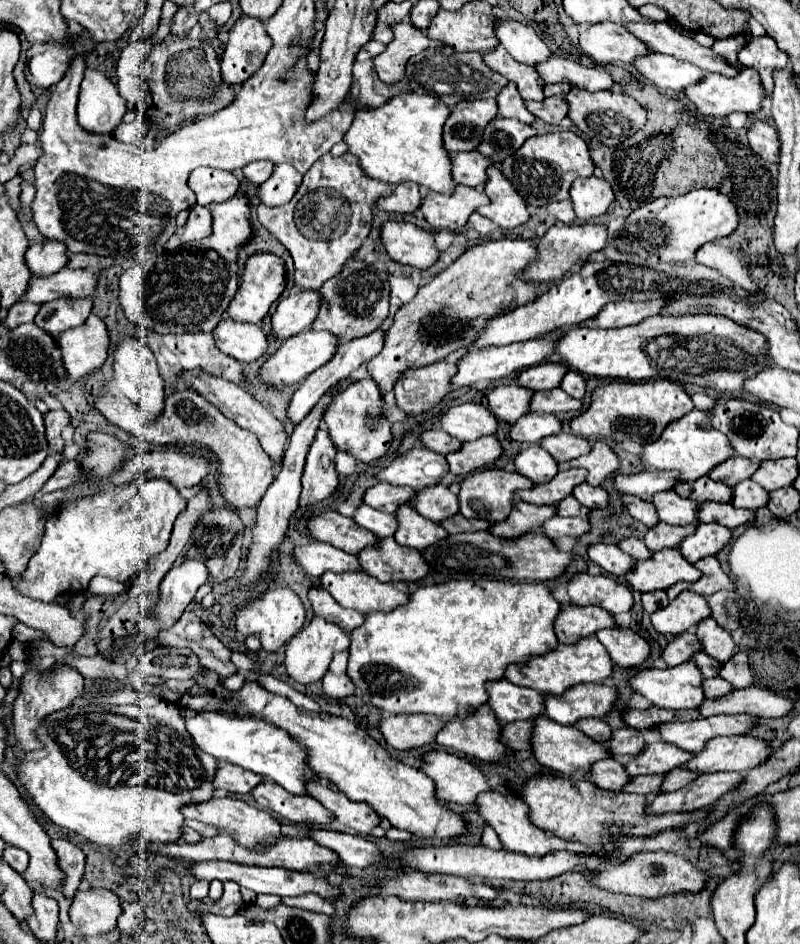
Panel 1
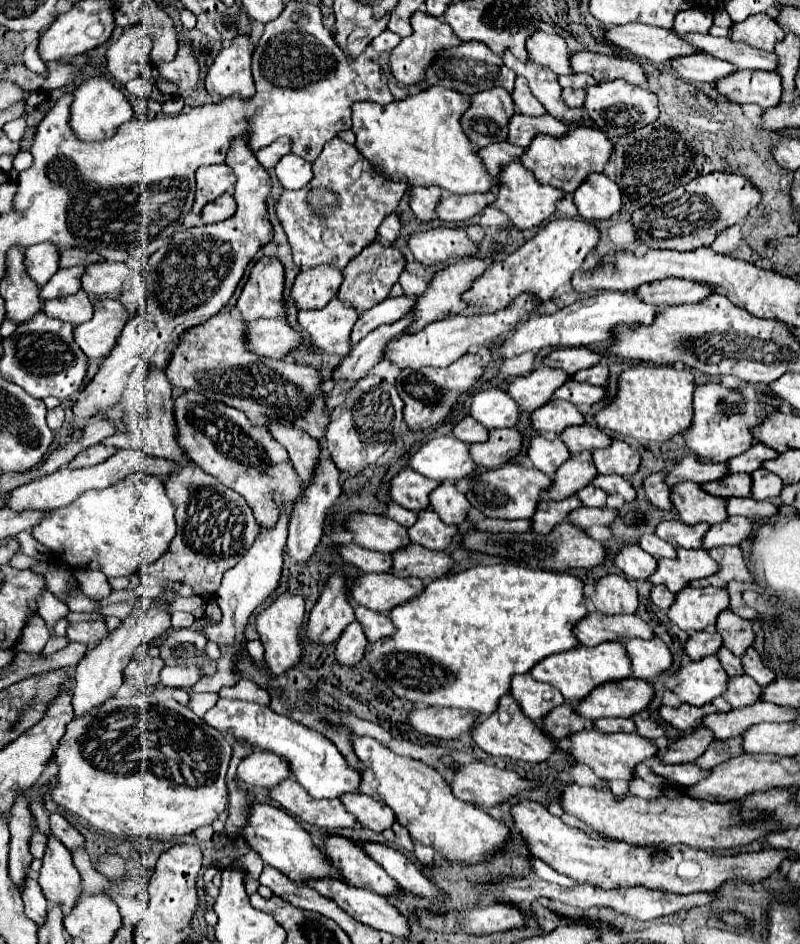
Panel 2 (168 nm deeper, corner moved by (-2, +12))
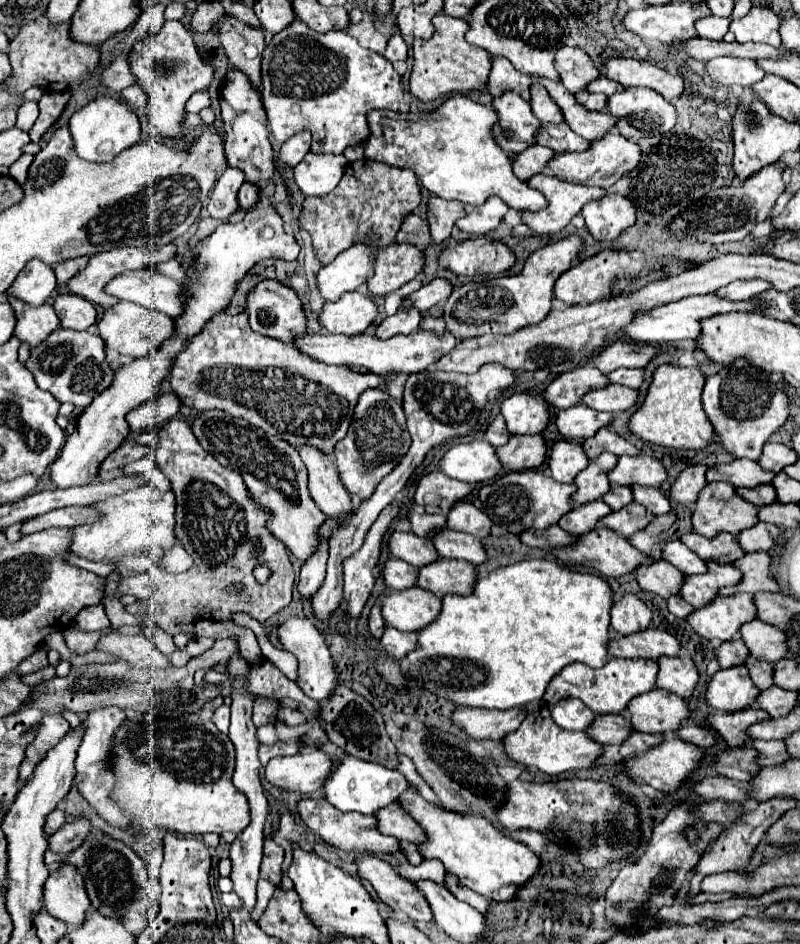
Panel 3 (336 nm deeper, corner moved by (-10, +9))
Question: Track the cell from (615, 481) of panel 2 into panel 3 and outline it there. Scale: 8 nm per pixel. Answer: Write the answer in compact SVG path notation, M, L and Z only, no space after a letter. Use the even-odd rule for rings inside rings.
M631 487L633 489L633 497L637 503L645 505L649 513L653 515L663 515L671 511L671 501L657 489L657 487Z

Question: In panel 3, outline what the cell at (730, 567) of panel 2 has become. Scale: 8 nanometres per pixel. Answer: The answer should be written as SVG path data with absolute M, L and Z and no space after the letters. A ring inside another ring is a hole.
M747 553L745 557L737 559L737 563L733 563L741 573L743 579L737 587L727 587L721 589L721 595L735 595L739 591L747 591L747 593L759 593L759 591L779 591L777 581L771 577L769 565L771 565L771 557L769 553Z

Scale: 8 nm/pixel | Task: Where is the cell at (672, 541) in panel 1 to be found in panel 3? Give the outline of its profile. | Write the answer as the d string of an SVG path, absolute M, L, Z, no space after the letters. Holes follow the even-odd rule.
M697 533L693 535L685 535L685 539L681 539L693 553L701 555L701 559L705 561L715 561L721 565L733 563L739 557L745 555L745 551L741 549L737 535L719 535L717 539L705 539Z

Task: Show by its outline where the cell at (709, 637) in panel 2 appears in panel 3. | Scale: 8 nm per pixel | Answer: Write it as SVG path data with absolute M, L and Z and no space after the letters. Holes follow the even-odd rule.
M741 639L737 641L729 641L723 643L717 651L717 661L721 665L721 669L729 669L729 667L737 667L737 665L745 665L747 657L749 657L749 649L745 643L741 643Z

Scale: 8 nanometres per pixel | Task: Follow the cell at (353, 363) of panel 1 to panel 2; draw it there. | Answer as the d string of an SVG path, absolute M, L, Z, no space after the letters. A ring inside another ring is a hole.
M399 296L399 298L387 298L381 304L377 304L377 308L371 308L369 312L363 312L361 318L355 322L351 336L349 336L349 346L355 346L363 336L367 336L369 332L373 332L375 328L383 326L383 324L393 324L395 320L403 318L409 308L413 308L413 300L417 296Z

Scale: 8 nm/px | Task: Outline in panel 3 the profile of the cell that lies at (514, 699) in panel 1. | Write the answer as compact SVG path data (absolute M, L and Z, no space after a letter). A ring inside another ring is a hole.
M565 699L565 703L557 703L551 715L553 715L553 721L567 731L585 731L597 717L579 699Z

